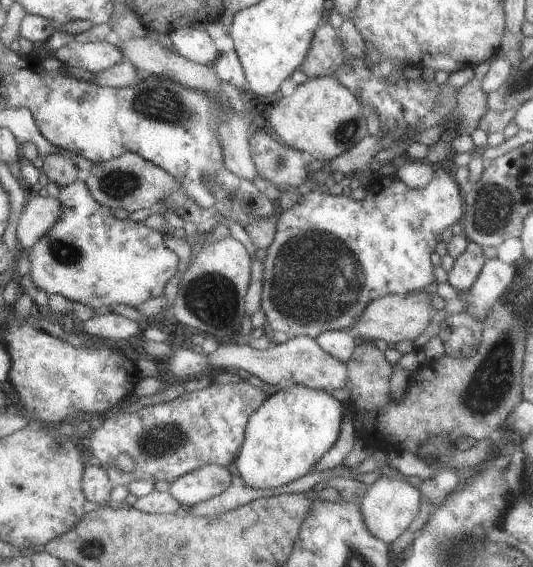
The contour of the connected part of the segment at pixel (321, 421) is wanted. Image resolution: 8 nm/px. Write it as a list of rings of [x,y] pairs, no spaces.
[[[293,383],[288,388],[278,390],[265,400],[247,423],[244,440],[234,460],[243,484],[256,490],[280,488],[306,476],[338,440],[342,420],[342,404],[324,390]]]

